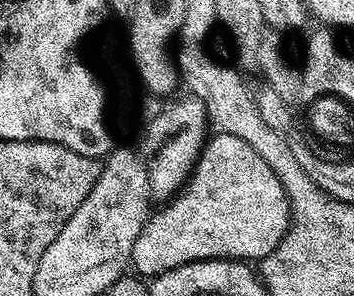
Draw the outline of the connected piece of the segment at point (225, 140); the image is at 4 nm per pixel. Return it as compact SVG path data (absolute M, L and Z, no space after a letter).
M218 132L212 133L203 143L203 149L187 181L183 183L183 189L174 195L173 200L160 206L163 207L148 217L141 236L137 236L137 244L133 244L130 265L133 270L135 266L134 273L139 276L164 274L190 262L210 258L262 260L269 256L269 252L273 252L273 248L277 248L291 225L291 203L273 168L269 168L269 164L265 164L265 160L257 156L249 144L245 144L245 140Z

